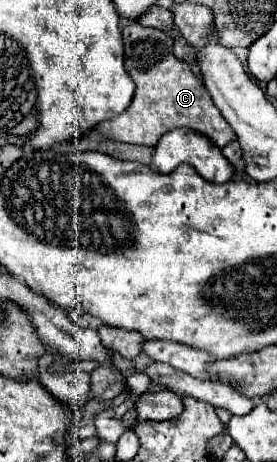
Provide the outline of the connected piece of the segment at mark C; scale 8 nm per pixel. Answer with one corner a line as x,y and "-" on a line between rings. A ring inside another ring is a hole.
130,23
122,27
122,37
124,37
124,65
126,73
132,77
136,85
136,93
126,111
122,111
114,119
98,123
96,129
102,135
114,141
148,147
154,147
166,131
176,127
188,127
198,133
204,133
218,147
224,147
236,139
236,133
232,131
232,127
228,127
226,119
212,103
204,83
192,75
186,63
174,57
172,37
168,33
154,27
144,27
140,23

